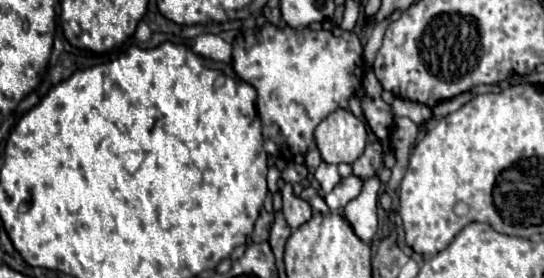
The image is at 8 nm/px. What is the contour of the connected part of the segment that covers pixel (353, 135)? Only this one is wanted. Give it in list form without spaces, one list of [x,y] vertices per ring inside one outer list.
[[[346,109],[330,113],[316,127],[316,145],[326,163],[354,163],[368,143],[366,123]]]

